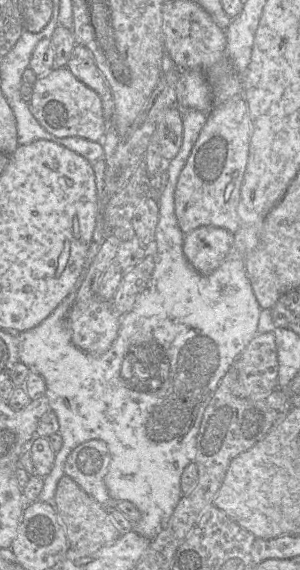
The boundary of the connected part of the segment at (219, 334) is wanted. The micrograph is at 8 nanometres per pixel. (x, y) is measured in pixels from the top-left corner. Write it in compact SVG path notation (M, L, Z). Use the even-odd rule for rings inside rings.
M186 110L183 111L183 141L182 141L182 145L181 148L178 152L178 154L169 162L164 164L164 168L159 169L157 172L159 174L159 176L161 177L162 180L162 184L163 186L165 186L161 197L158 201L158 205L159 205L159 217L158 217L158 223L156 226L156 233L155 233L155 240L154 240L154 244L152 247L146 247L148 248L148 253L153 253L153 256L155 256L155 268L154 271L151 275L151 278L147 284L147 286L145 287L145 289L142 291L141 294L139 294L138 298L136 299L136 302L134 304L134 306L132 307L132 309L127 312L126 314L124 314L121 318L120 318L120 327L119 327L119 332L118 332L118 336L116 338L116 340L114 341L114 343L112 344L112 346L110 347L110 349L108 349L105 353L103 354L90 354L90 353L86 353L84 351L82 351L81 349L79 349L78 347L76 347L73 342L72 342L72 335L71 335L71 330L69 328L69 324L68 324L68 315L69 312L73 306L73 304L75 303L75 298L76 298L76 293L81 285L81 282L84 279L85 273L87 271L87 269L89 268L89 266L91 265L92 261L93 261L93 257L90 257L91 255L91 244L92 244L92 240L90 242L90 246L87 252L87 257L85 260L85 264L84 264L84 268L83 271L79 277L79 279L77 280L75 286L73 287L72 291L62 300L62 302L53 310L53 312L46 318L44 319L40 324L38 324L36 327L24 331L24 332L20 332L17 334L18 340L19 340L19 359L20 362L24 363L31 371L38 373L39 375L41 375L45 382L46 382L46 391L45 391L45 395L48 398L49 401L49 406L50 406L50 410L54 411L57 418L58 418L58 423L59 423L59 430L58 433L61 435L62 437L62 447L60 448L60 450L55 454L55 461L54 461L54 465L52 470L50 471L50 473L44 478L44 482L43 482L43 489L41 490L41 493L38 496L38 500L40 501L44 501L44 502L51 502L53 504L53 500L54 500L54 495L56 492L56 488L57 488L57 484L59 482L59 480L61 479L61 477L63 475L65 475L64 472L64 466L65 466L65 462L66 459L68 457L68 455L71 453L71 451L73 451L78 445L82 444L83 442L92 440L92 439L99 439L99 440L103 440L109 449L110 452L110 464L108 467L108 471L107 474L105 476L105 484L106 487L108 489L110 498L112 499L113 502L117 502L117 501L129 501L132 504L134 504L138 510L140 511L141 517L140 520L137 523L133 523L134 527L133 527L133 531L135 531L136 533L138 533L139 535L141 535L142 537L148 539L148 540L153 540L167 525L174 509L176 508L176 506L178 505L178 502L180 501L181 497L182 497L182 492L181 492L181 475L184 471L184 469L186 468L186 466L188 466L190 463L194 462L195 457L196 457L196 442L197 442L197 436L199 433L199 429L200 429L200 425L201 425L201 421L204 415L204 412L209 404L209 402L211 401L221 379L223 378L223 376L227 373L227 371L229 370L229 368L234 364L235 360L238 358L238 356L243 352L243 350L247 347L247 345L250 343L250 341L254 338L254 336L258 333L258 323L259 323L259 317L260 317L260 313L261 310L263 310L252 289L250 280L247 276L246 273L246 266L245 266L245 258L243 256L241 256L233 247L230 249L230 252L228 253L227 257L223 260L223 262L220 264L220 266L215 269L211 274L209 275L202 275L200 273L198 273L196 270L194 270L190 264L188 263L187 259L184 256L183 253L183 241L184 241L184 233L181 231L181 229L179 228L177 219L176 219L176 215L175 215L175 205L174 205L174 192L175 192L175 188L177 185L177 181L178 181L178 177L180 172L182 171L183 167L186 164L186 161L188 160L189 154L191 153L191 150L196 142L196 140L199 137L199 134L206 122L206 117L207 117L207 113L203 113L197 110Z

